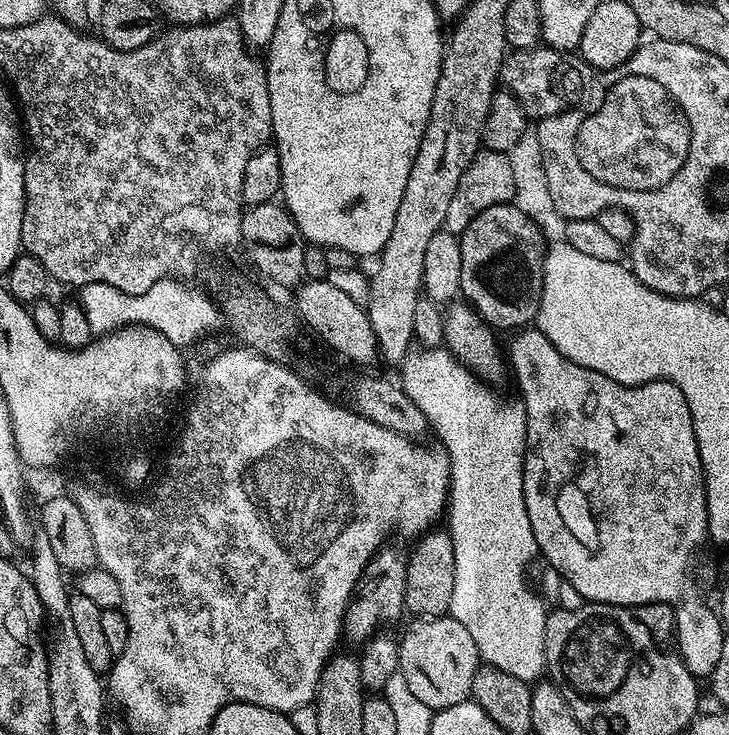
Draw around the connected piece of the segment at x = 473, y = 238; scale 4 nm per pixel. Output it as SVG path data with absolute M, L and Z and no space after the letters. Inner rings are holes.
M509 202L506 204L499 204L498 206L490 206L490 210L482 210L482 214L478 214L478 218L474 218L470 222L470 226L466 226L466 230L459 233L458 239L460 242L460 249L462 250L462 282L460 283L460 290L465 297L467 295L469 296L467 299L474 305L476 311L496 330L501 330L500 328L512 328L511 330L516 330L521 326L531 325L536 319L536 311L540 308L540 299L542 298L542 290L544 289L546 237L540 227L538 227L526 213L523 213L515 203Z

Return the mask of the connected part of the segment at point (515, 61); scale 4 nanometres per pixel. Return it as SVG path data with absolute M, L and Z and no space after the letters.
M537 46L518 48L505 55L502 84L521 104L528 118L536 116L537 121L542 121L547 116L557 116L577 107L589 95L592 76L594 69L576 52L560 52L556 48Z

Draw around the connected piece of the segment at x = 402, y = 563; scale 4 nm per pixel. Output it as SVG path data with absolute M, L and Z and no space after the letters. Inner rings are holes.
M381 547L373 554L362 574L356 579L348 605L344 611L344 626L342 636L345 641L353 640L356 646L363 645L364 641L377 635L383 624L396 620L405 615L404 595L406 594L406 566L408 565L405 553L396 548Z

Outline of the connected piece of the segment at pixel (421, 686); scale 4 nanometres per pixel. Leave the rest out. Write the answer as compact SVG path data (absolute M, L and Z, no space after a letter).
M451 614L421 616L411 622L413 624L405 630L404 637L401 635L398 640L400 645L398 674L402 678L406 678L406 686L410 686L410 691L427 708L439 710L465 703L472 695L474 674L482 663L478 654L478 646L474 646L474 638L470 638L470 633L466 630L466 626L462 626L462 622L455 620Z

